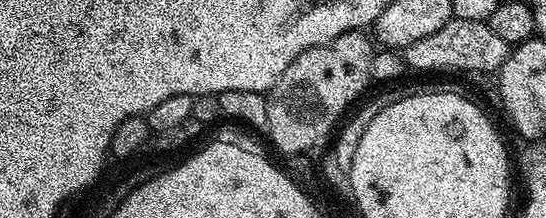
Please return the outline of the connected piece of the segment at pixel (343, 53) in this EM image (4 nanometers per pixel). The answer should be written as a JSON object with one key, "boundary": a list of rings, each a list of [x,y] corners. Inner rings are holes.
{"boundary":[[[351,31],[334,37],[334,41],[324,45],[306,49],[306,53],[298,56],[290,69],[286,69],[286,73],[282,73],[280,80],[267,92],[266,134],[282,154],[300,155],[318,146],[328,134],[333,134],[334,128],[341,122],[340,114],[344,110],[347,112],[361,98],[359,95],[367,89],[372,79],[370,61],[374,43],[366,36],[364,31]]]}

